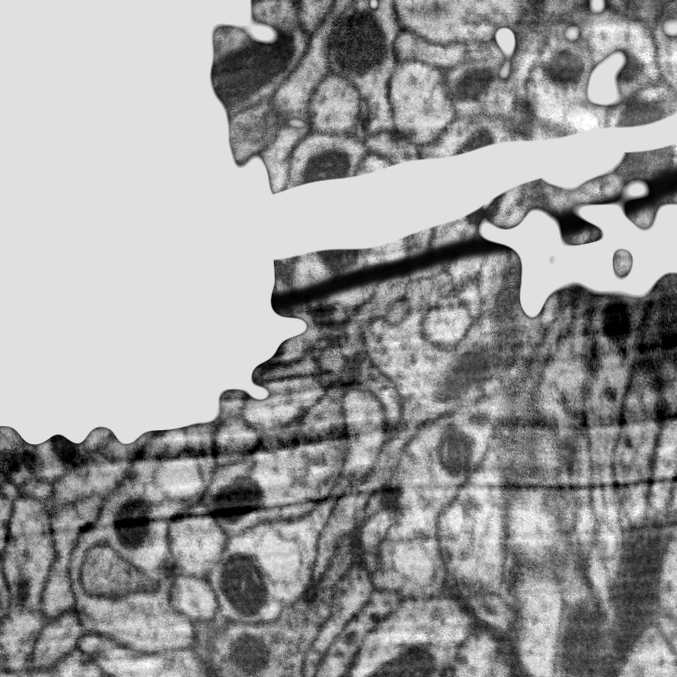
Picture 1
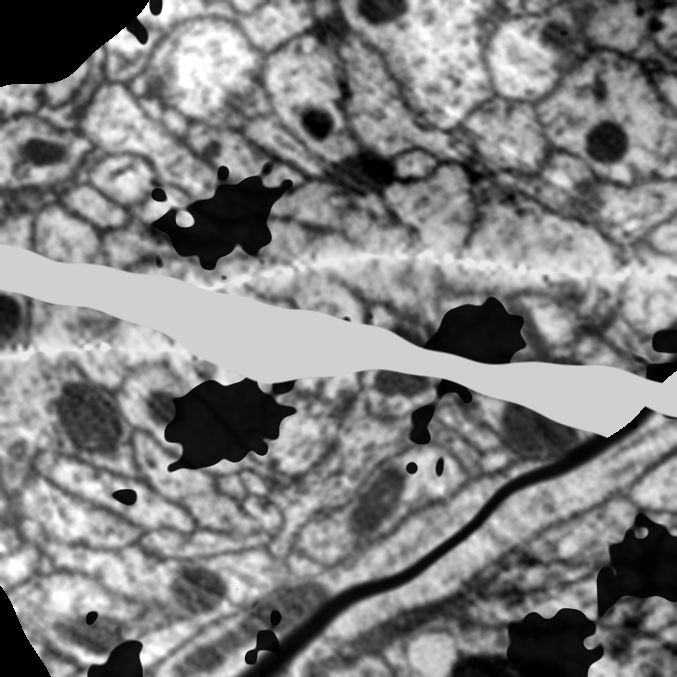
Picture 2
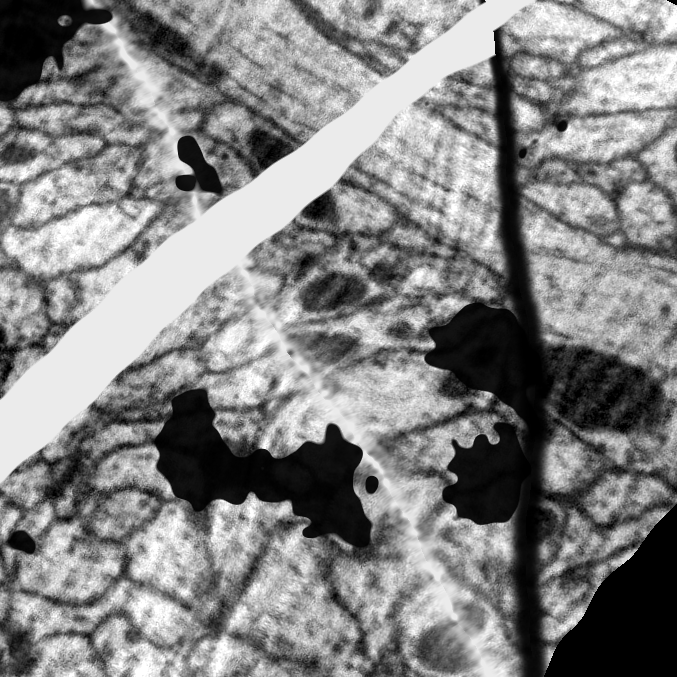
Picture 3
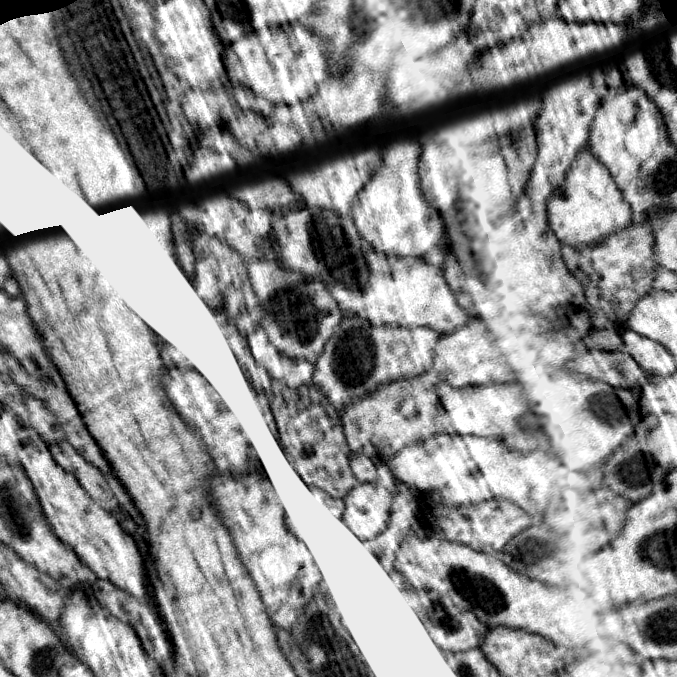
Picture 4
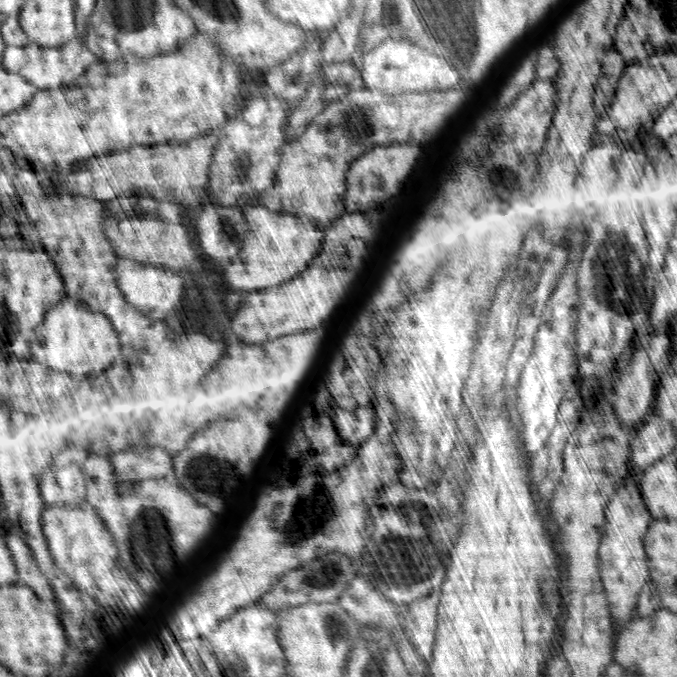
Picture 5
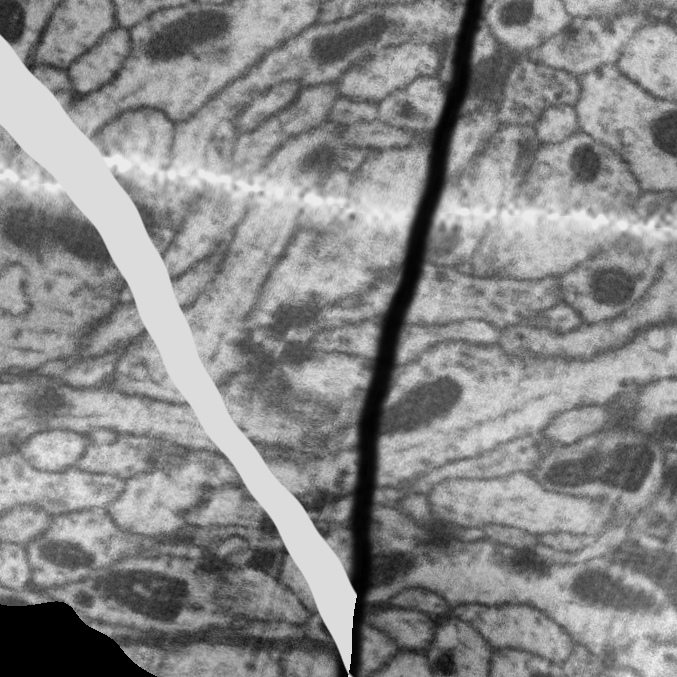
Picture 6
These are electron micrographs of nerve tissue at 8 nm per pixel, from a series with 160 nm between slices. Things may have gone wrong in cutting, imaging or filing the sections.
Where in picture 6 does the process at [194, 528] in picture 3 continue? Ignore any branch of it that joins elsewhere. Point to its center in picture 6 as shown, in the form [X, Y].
[526, 16]

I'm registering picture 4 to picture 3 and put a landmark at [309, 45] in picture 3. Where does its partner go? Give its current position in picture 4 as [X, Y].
[150, 527]

